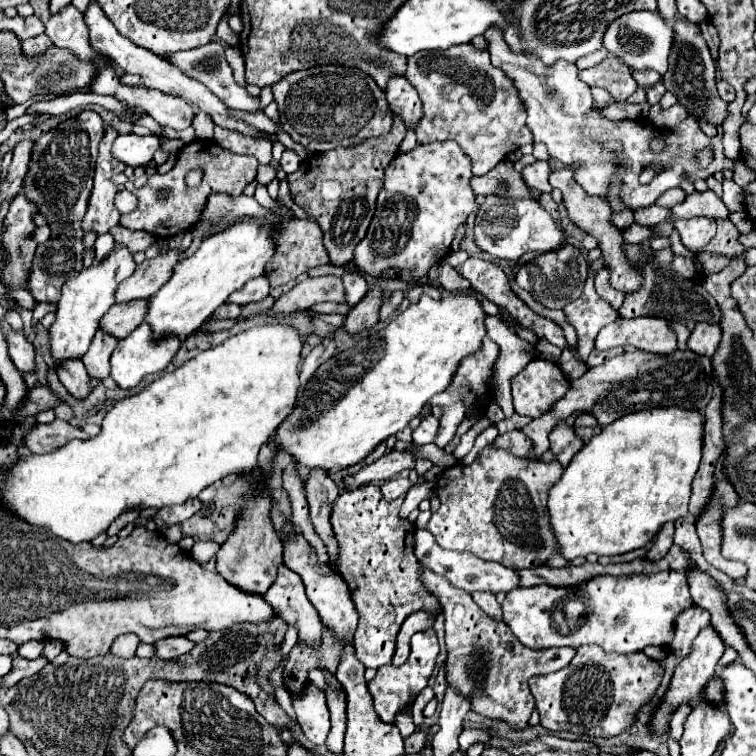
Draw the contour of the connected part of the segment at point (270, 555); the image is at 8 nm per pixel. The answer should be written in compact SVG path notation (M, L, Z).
M267 494L253 498L247 502L245 512L239 516L235 530L229 534L227 542L217 552L217 572L235 588L251 594L265 594L275 580L277 568L283 564L283 544L279 534L273 530L271 524L271 500Z

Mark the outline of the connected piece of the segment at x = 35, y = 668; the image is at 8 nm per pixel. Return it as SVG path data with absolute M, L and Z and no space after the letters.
M15 656L15 658L13 658L13 668L11 668L11 672L3 678L3 684L9 688L9 686L17 684L19 680L37 674L45 664L47 664L47 658L43 658L43 656L39 656L39 658L35 658L35 660L27 660L27 658Z

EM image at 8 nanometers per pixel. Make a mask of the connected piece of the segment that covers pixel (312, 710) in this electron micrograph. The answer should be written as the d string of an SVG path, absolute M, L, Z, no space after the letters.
M309 682L307 692L299 696L299 700L293 700L293 708L297 712L297 720L305 736L315 744L323 744L331 728L325 694Z

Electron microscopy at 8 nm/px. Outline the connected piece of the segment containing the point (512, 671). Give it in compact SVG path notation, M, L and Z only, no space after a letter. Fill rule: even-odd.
M421 568L419 574L421 584L433 594L443 606L445 614L445 644L447 644L447 660L445 660L445 678L451 688L459 692L459 696L471 702L471 710L493 718L503 720L515 730L527 728L527 720L535 708L535 700L527 686L527 680L535 674L549 674L565 668L575 656L575 648L545 648L531 650L523 648L519 640L515 640L513 632L503 622L491 620L477 604L471 600L471 594L455 588L445 576L431 572L429 568ZM505 694L515 694L513 700L505 700ZM495 698L499 700L499 710L495 708Z

